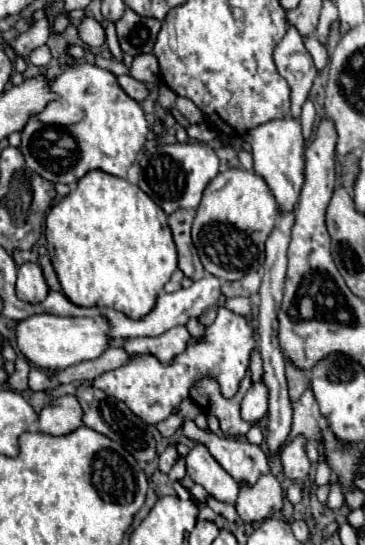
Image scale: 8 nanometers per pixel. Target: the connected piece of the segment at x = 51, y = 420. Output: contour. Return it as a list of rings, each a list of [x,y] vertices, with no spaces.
[[[70,394],[52,400],[42,408],[38,416],[38,426],[40,432],[52,436],[62,436],[76,430],[78,426],[82,426],[82,410],[78,400]]]

